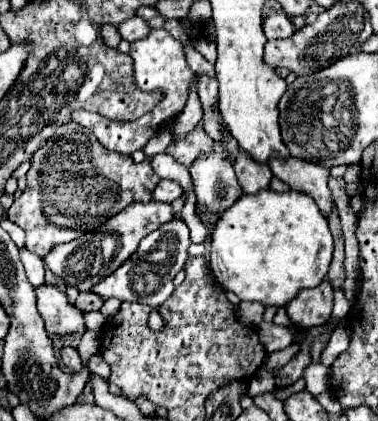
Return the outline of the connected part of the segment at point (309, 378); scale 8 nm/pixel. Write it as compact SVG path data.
M310 363L306 367L306 371L302 373L302 377L306 381L306 391L310 391L312 395L320 395L320 393L324 393L328 389L330 371L322 363Z

